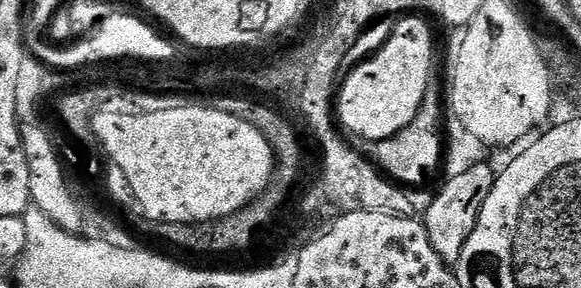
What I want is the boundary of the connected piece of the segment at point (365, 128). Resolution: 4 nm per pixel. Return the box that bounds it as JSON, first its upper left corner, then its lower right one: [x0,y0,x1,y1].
[336,17,435,143]

